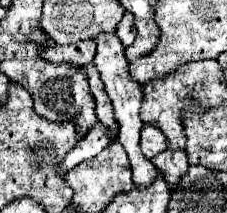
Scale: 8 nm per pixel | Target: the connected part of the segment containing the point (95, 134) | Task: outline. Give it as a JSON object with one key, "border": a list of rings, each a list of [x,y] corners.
{"border":[[[98,122],[82,140],[78,140],[78,144],[66,154],[66,158],[58,164],[58,174],[66,174],[68,170],[72,170],[76,164],[86,162],[94,156],[98,156],[108,144],[110,144],[110,136],[106,136],[106,128],[102,128],[102,124]]]}

